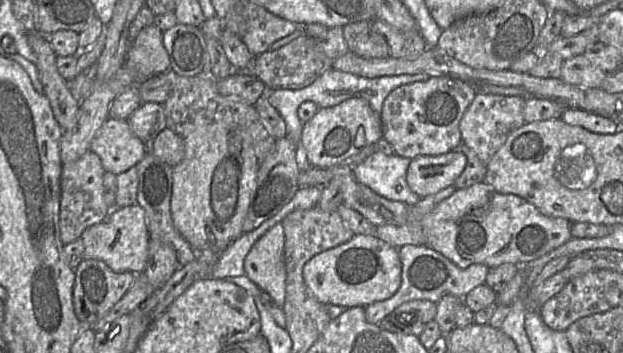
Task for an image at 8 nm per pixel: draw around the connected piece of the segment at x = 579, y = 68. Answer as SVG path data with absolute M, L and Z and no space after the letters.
M582 54L564 60L559 79L579 88L595 89L600 88L606 75Z

